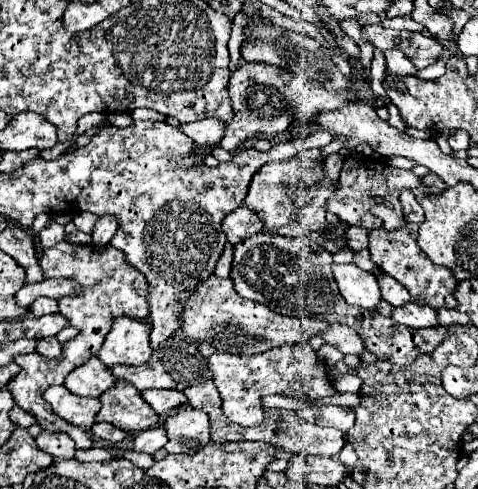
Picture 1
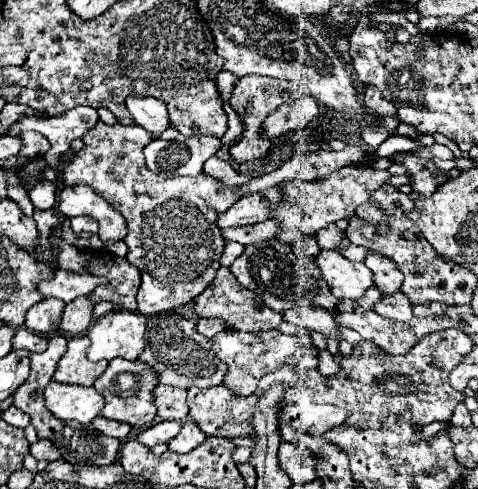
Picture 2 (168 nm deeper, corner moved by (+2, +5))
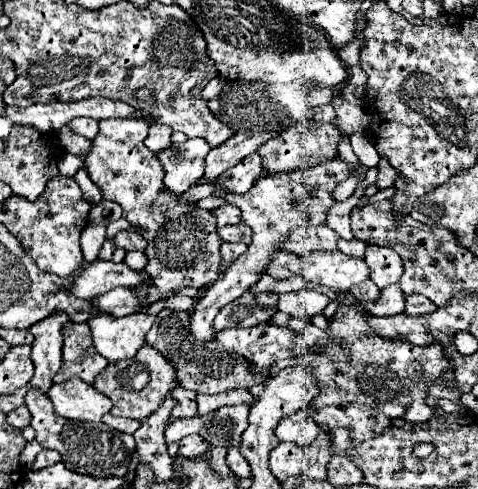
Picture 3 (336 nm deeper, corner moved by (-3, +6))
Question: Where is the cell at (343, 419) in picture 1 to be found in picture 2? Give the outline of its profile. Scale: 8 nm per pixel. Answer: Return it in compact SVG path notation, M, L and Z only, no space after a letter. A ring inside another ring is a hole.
M292 403L280 409L280 419L294 427L300 433L322 435L328 429L344 423L344 409L334 405L316 405L316 403Z

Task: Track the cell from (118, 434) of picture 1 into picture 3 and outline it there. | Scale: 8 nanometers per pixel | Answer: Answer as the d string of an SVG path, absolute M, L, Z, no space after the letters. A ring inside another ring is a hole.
M105 414L103 416L103 422L119 432L127 432L127 434L133 434L137 428L139 428L139 422L137 420L131 420L131 418L115 418L111 414Z

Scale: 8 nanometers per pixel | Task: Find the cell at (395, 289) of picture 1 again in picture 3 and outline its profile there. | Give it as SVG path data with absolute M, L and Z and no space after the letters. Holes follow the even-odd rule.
M367 246L363 260L371 270L369 278L377 284L377 288L385 288L389 284L399 282L403 274L401 258L387 246Z

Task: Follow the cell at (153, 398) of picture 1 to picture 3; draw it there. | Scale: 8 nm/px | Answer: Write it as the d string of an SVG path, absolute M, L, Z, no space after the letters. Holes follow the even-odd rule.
M181 386L171 390L171 398L175 400L175 408L171 410L173 418L193 418L197 414L197 402L195 402L197 392L185 390Z

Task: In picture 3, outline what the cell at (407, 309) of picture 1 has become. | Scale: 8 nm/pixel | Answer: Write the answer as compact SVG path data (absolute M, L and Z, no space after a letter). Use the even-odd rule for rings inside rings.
M399 284L381 290L381 296L375 302L367 302L365 310L373 316L395 316L405 312L405 294Z

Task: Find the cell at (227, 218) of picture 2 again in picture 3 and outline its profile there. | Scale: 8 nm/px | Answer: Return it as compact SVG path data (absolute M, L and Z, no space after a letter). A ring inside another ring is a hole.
M225 204L225 206L217 208L217 210L213 210L213 214L217 218L217 226L219 228L227 226L227 224L241 224L243 222L241 220L241 210L235 208L233 204Z

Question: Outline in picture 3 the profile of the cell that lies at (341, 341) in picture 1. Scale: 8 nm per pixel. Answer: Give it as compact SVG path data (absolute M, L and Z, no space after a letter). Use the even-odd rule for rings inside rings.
M303 288L299 292L289 292L289 294L279 294L279 304L277 308L293 318L311 318L315 314L321 314L323 308L329 304L329 298L321 292Z

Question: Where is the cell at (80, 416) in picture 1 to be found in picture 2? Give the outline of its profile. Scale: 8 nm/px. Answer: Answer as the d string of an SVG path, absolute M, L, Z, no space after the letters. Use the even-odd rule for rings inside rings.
M52 381L44 389L44 401L48 411L62 421L80 421L90 425L104 407L104 397L94 387L66 385Z

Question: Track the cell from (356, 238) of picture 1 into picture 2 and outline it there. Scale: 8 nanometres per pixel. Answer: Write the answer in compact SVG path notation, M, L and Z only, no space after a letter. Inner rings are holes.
M328 225L326 229L320 229L316 233L320 249L336 249L340 245L342 237L344 237L344 231L338 231L336 225Z

